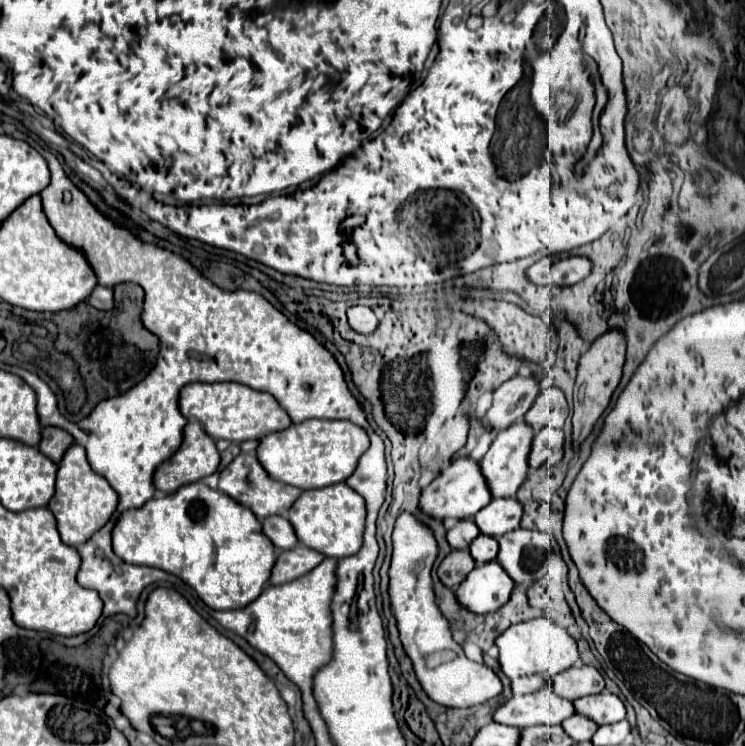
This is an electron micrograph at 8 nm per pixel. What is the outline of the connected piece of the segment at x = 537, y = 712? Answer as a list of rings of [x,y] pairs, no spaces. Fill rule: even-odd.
[[[543,687],[535,693],[505,701],[493,713],[493,721],[525,729],[531,725],[561,725],[573,713],[571,701],[555,695],[549,687]]]

